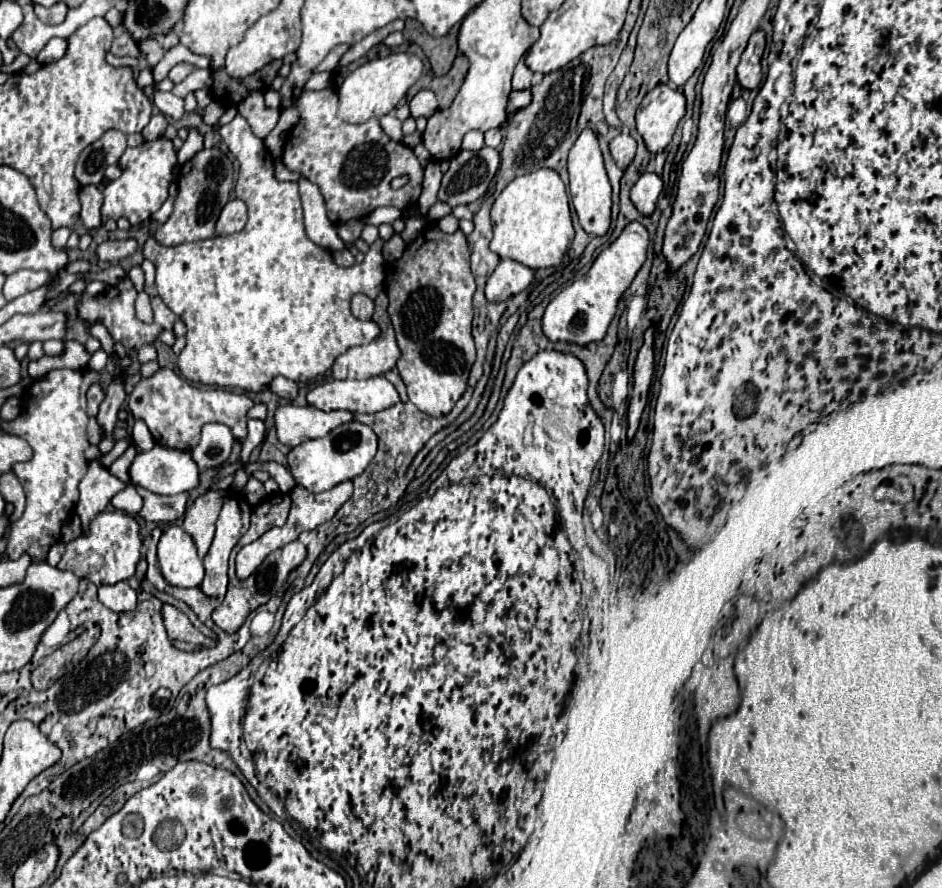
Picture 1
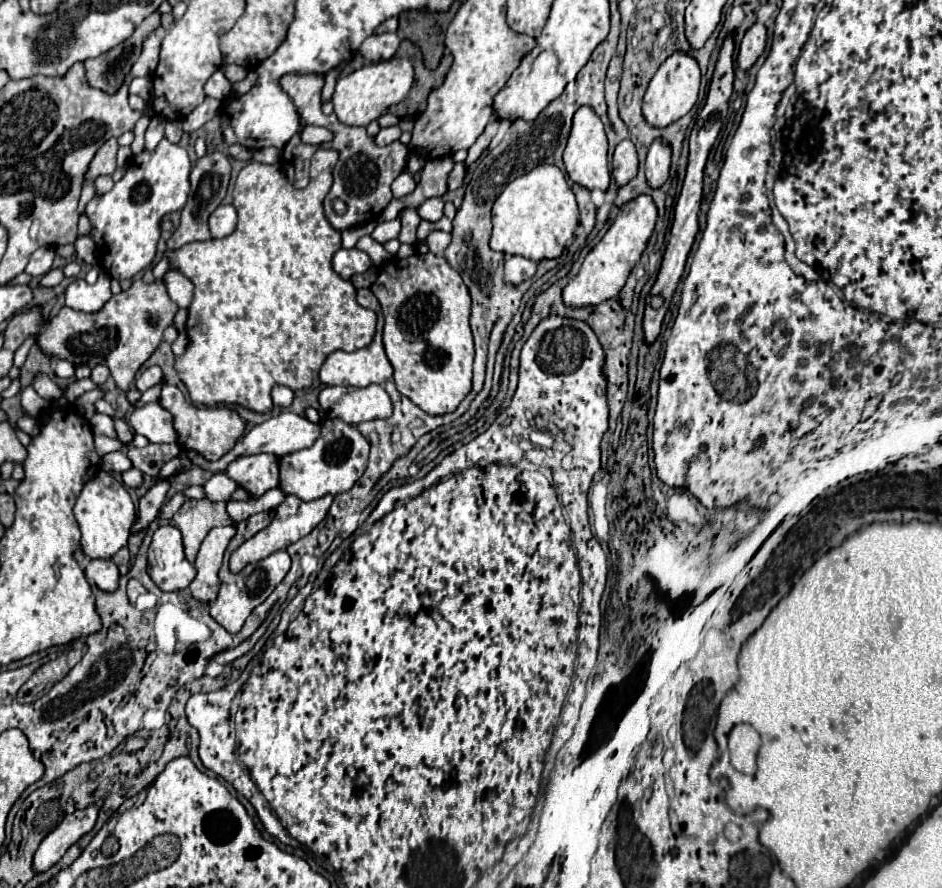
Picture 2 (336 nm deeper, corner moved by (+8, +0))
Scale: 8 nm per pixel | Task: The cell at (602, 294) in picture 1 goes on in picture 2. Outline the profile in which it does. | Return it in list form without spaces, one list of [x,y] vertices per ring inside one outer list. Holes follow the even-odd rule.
[[[641,194],[635,200],[623,204],[617,220],[611,224],[611,228],[601,238],[601,242],[585,256],[577,276],[565,286],[565,290],[563,290],[565,304],[573,306],[573,308],[595,306],[595,304],[601,304],[601,302],[617,296],[627,282],[631,268],[639,262],[639,258],[653,234],[655,222],[657,222],[657,206],[651,196]]]

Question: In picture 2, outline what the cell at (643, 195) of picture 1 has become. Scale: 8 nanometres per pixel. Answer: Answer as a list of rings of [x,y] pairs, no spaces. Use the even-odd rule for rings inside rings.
[[[655,140],[645,160],[645,174],[651,188],[663,186],[663,182],[669,178],[669,166],[671,166],[671,146],[665,144],[663,140]]]

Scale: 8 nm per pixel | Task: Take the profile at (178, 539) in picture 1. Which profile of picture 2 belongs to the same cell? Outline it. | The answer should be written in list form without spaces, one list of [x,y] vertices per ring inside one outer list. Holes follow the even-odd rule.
[[[167,524],[159,526],[149,546],[149,576],[163,592],[187,588],[195,578],[195,566],[183,554],[181,532]]]

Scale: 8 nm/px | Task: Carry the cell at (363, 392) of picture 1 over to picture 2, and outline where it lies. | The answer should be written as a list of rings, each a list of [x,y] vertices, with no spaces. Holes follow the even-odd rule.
[[[369,384],[365,388],[327,386],[319,394],[319,402],[325,416],[339,418],[351,426],[365,420],[389,418],[393,414],[391,398],[379,384]]]

